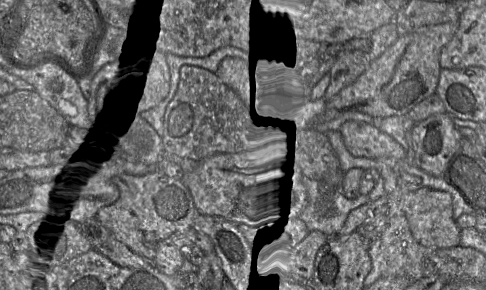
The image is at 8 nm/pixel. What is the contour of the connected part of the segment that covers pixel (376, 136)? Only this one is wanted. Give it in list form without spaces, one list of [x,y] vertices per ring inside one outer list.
[[[348,120],[339,130],[343,143],[353,156],[403,159],[403,147],[372,124]]]

